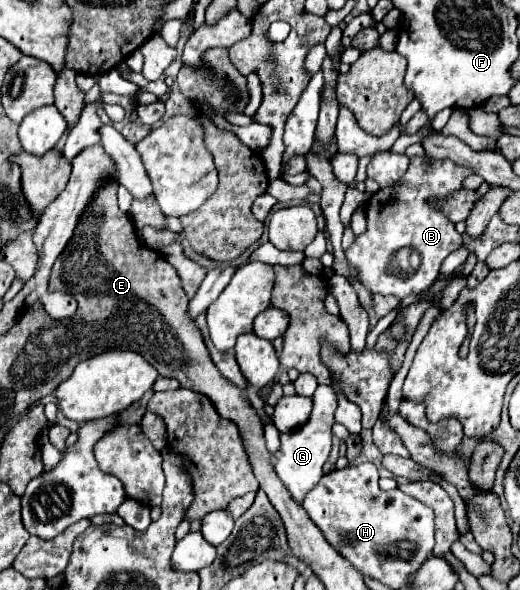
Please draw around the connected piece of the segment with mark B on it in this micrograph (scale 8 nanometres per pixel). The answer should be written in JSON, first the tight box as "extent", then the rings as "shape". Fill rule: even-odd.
{"extent":[345,158,473,298],"shape":[[[411,158],[409,170],[392,187],[379,190],[365,204],[367,230],[353,240],[345,250],[347,260],[357,266],[359,280],[373,294],[393,294],[405,298],[409,294],[423,292],[429,288],[441,268],[441,262],[457,248],[463,246],[461,234],[453,222],[441,212],[437,202],[447,200],[453,192],[463,188],[463,180],[473,170],[459,166],[451,160],[435,158]],[[411,256],[421,256],[421,264],[415,272]]]}

